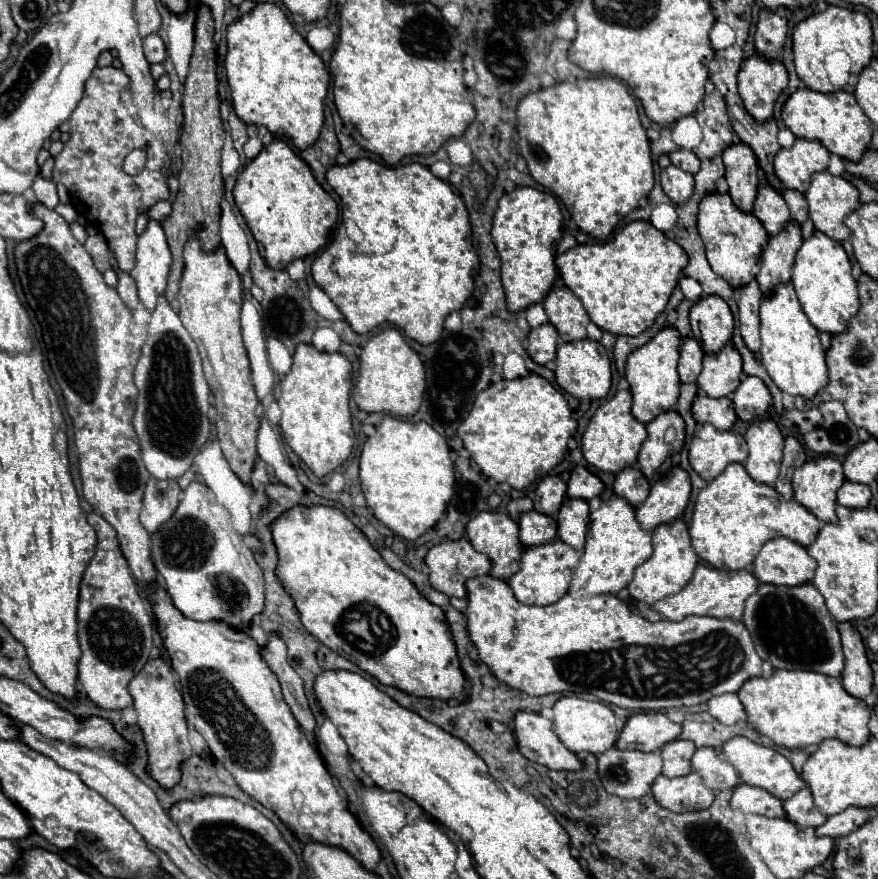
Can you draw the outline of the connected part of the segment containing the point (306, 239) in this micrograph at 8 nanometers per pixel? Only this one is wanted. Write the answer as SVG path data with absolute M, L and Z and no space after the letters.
M273 140L245 166L237 176L233 198L259 244L259 254L277 270L283 270L295 258L305 258L323 248L333 228L333 216L335 224L339 216L337 202L319 186L309 164L283 140Z

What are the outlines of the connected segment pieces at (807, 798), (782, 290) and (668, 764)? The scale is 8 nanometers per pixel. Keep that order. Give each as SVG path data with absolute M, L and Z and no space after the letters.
M803 788L795 796L791 796L789 800L785 800L783 808L785 808L789 820L793 820L795 824L801 824L801 828L805 824L821 826L827 820L827 816L815 806L813 794L809 792L809 788Z
M791 282L777 284L771 294L763 296L761 308L761 362L771 380L791 396L803 396L811 400L827 384L827 366L819 332L803 312Z
M673 740L663 746L661 758L663 758L663 776L687 776L691 768L691 756L697 750L697 746L689 740Z

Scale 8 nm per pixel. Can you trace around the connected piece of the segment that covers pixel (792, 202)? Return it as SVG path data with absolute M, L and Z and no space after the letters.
M785 188L783 190L783 198L791 210L791 218L801 224L805 218L807 218L807 212L809 212L809 204L805 200L805 194L801 194L799 190L791 190L791 188Z

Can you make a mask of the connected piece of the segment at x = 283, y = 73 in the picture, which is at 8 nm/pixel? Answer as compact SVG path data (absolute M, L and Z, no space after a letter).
M273 2L257 4L251 12L243 14L233 24L229 24L227 44L229 44L229 52L225 56L225 72L231 88L231 102L235 106L237 116L245 124L257 124L257 126L263 124L275 136L289 138L299 150L309 148L317 140L323 126L323 98L329 86L329 72L323 60L305 42L305 38L293 28L285 12Z

